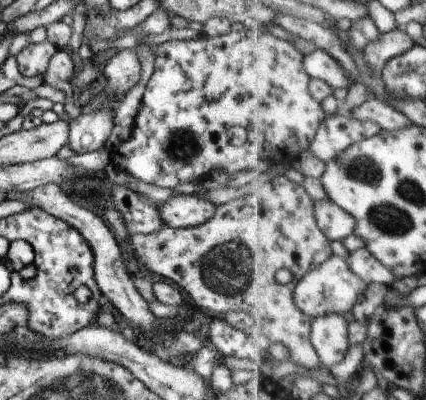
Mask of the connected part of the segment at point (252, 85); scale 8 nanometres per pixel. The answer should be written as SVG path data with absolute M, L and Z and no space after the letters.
M242 27L233 29L227 35L209 37L203 35L194 40L171 39L155 47L153 53L156 55L154 71L145 87L141 109L135 116L131 137L117 147L111 147L110 163L117 165L132 175L137 180L145 183L153 183L161 187L174 189L179 184L192 183L194 189L198 189L206 177L212 173L229 173L237 176L243 184L251 178L256 178L265 172L265 169L272 163L281 166L296 164L300 159L311 153L311 147L316 140L317 134L328 118L323 105L317 101L312 94L313 77L305 69L305 55L289 41L280 38L278 32L270 29L247 30Z

